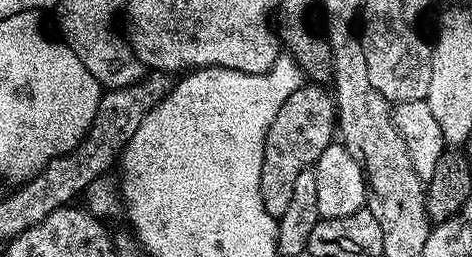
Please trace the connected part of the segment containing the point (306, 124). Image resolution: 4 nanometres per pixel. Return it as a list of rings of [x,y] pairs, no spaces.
[[[316,82],[302,83],[301,87],[295,90],[295,94],[291,94],[291,98],[287,98],[287,102],[283,102],[283,106],[279,106],[279,114],[275,114],[275,122],[271,122],[271,130],[267,130],[267,142],[263,150],[263,174],[261,175],[261,193],[263,194],[263,206],[267,210],[267,214],[280,218],[287,210],[287,205],[291,202],[291,190],[295,190],[295,178],[299,178],[299,174],[303,174],[303,170],[310,166],[316,165],[319,154],[323,154],[323,150],[327,150],[329,144],[335,140],[335,102],[322,85]]]

